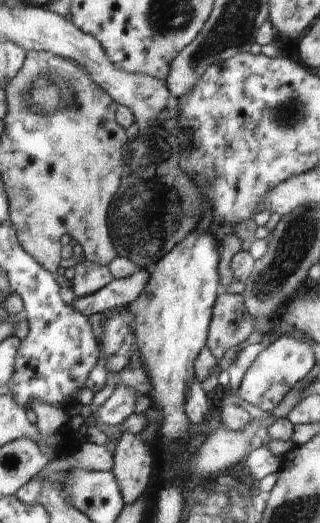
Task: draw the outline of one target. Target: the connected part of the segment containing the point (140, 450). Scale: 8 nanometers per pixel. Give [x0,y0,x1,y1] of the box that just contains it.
[112,432,153,504]

